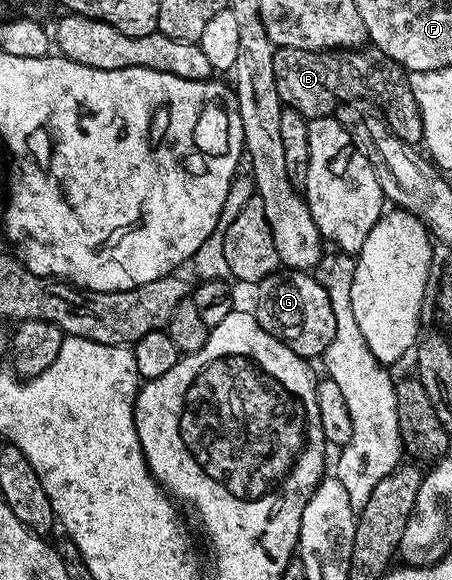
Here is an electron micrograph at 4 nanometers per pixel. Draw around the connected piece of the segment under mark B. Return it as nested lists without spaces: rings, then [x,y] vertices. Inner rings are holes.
[[[374,46],[322,50],[277,47],[273,64],[274,81],[282,104],[297,108],[303,116],[331,116],[341,102],[370,100],[379,108],[393,135],[413,146],[423,141],[424,127],[412,87],[408,84],[409,73],[382,54],[382,50]]]

